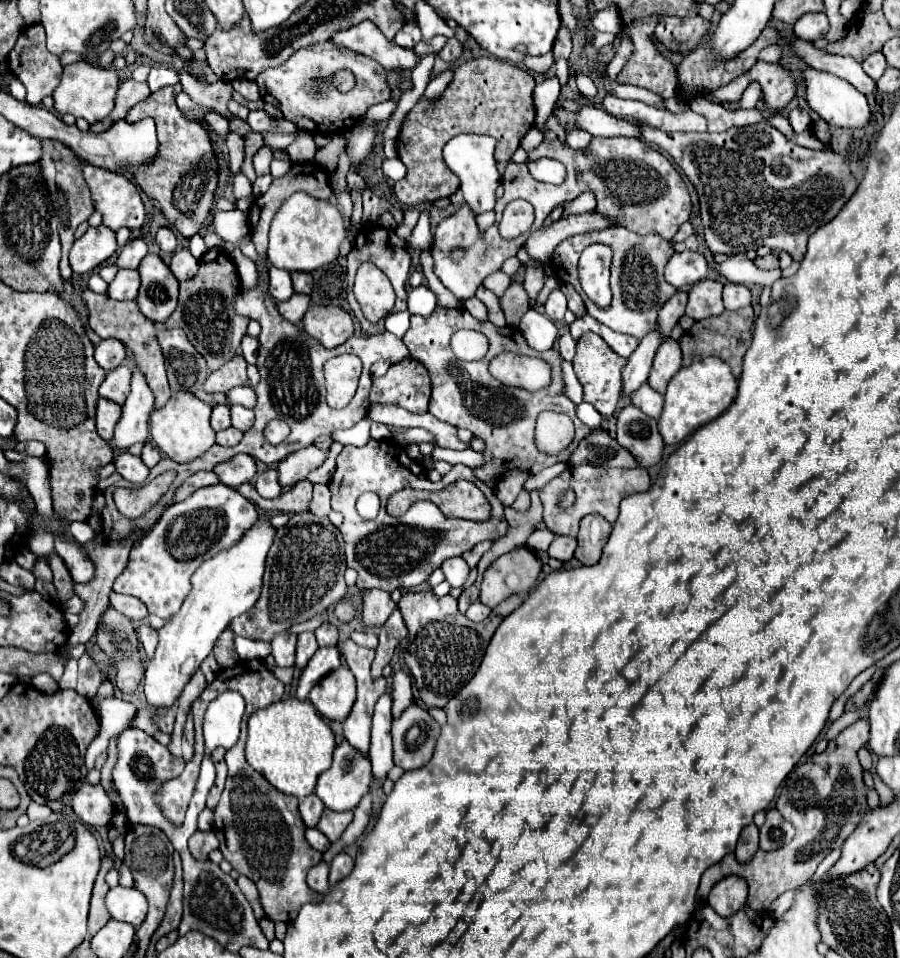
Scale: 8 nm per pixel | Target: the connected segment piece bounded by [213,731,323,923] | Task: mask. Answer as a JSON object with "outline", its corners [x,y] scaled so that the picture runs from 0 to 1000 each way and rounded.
{"outline":[[[274,765],[266,769],[266,776],[252,784],[252,824],[239,842],[237,867],[243,876],[248,895],[259,907],[283,920],[290,945],[301,961],[323,963],[334,945],[357,941],[357,932],[343,928],[339,915],[341,909],[357,899],[357,890],[350,888],[339,876],[339,859],[330,844],[330,834],[312,830],[306,822],[294,817],[294,811],[286,809],[272,792]]]}

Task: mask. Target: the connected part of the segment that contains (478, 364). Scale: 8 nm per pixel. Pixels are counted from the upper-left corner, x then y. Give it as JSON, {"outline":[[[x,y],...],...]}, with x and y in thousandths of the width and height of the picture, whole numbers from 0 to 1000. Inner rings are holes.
{"outline":[[[486,320],[477,329],[477,333],[466,331],[466,329],[457,331],[457,341],[448,352],[448,358],[454,362],[457,373],[463,375],[466,379],[470,379],[477,387],[479,402],[481,402],[477,431],[494,442],[521,448],[528,456],[539,460],[539,469],[534,473],[537,485],[528,487],[526,494],[530,500],[534,500],[543,508],[550,508],[552,500],[557,500],[563,492],[570,492],[570,490],[579,490],[586,494],[599,494],[606,487],[632,481],[632,477],[610,477],[594,467],[592,452],[594,452],[597,433],[601,429],[619,429],[619,431],[628,431],[637,437],[637,442],[639,442],[639,460],[634,462],[637,469],[641,469],[641,462],[646,462],[646,458],[650,458],[650,454],[661,450],[641,435],[641,423],[628,412],[628,400],[626,400],[626,387],[623,387],[626,375],[617,362],[612,362],[610,366],[606,366],[601,371],[601,375],[608,375],[608,379],[612,379],[612,383],[614,383],[614,398],[610,404],[606,404],[601,408],[592,410],[586,406],[563,404],[563,402],[554,400],[550,394],[546,394],[541,381],[550,371],[554,371],[559,366],[583,368],[583,371],[592,368],[592,364],[583,358],[583,352],[579,350],[579,346],[574,346],[570,341],[552,341],[543,335],[539,335],[539,337],[530,335],[514,320],[508,320],[508,323]],[[510,343],[528,343],[528,346],[534,346],[543,354],[543,366],[537,375],[523,377],[523,379],[506,375],[506,371],[501,368],[501,362],[499,362],[499,354]]]}

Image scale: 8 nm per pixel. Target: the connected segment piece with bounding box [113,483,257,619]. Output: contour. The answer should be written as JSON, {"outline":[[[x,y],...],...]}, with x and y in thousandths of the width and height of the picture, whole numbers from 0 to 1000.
{"outline":[[[248,504],[219,510],[206,523],[190,527],[170,554],[146,573],[139,596],[128,604],[126,617],[157,625],[163,636],[179,646],[188,646],[199,638],[203,625],[212,617],[212,600],[217,594],[246,573],[257,571],[286,544],[286,529],[263,510]]]}

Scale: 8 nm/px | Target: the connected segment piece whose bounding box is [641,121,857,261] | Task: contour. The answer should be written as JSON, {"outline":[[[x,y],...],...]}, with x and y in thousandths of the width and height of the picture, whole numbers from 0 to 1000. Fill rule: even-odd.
{"outline":[[[852,126],[830,133],[812,133],[803,139],[739,139],[712,130],[712,139],[719,149],[741,158],[772,193],[779,212],[783,254],[792,264],[817,266],[854,256],[857,260],[872,260],[888,272],[897,262],[899,245],[921,233],[952,199],[952,189],[934,162],[923,156],[903,158],[888,153]]]}

